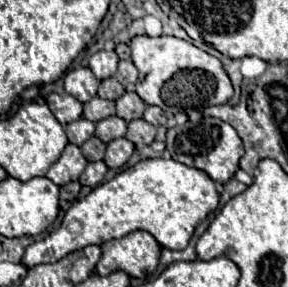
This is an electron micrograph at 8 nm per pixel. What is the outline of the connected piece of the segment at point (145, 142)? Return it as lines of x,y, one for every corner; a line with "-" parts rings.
133,120
129,122
129,130
127,130
127,140
133,142
137,148
141,146
149,146
153,140
155,140
155,132
157,128
147,124
145,120

